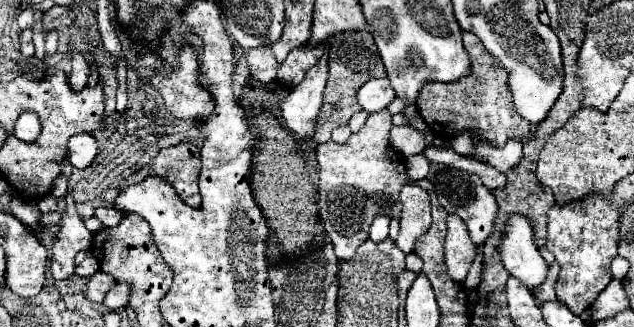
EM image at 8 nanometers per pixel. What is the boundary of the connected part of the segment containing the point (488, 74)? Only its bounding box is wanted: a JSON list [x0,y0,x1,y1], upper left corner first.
[417,31,532,145]

